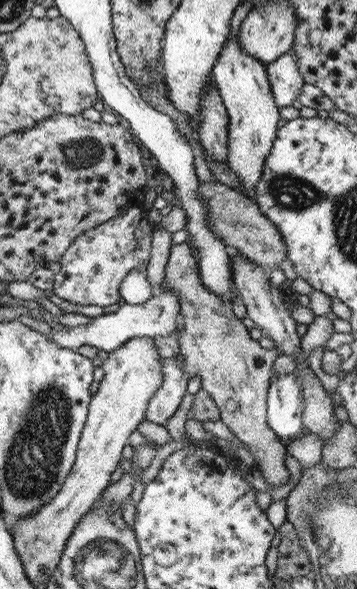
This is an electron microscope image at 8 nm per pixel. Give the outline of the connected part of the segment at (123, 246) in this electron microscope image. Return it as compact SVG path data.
M135 206L126 210L122 215L106 220L103 224L76 236L58 260L59 270L54 274L51 292L61 300L67 300L67 302L80 306L107 307L120 303L118 288L123 278L128 275L129 271L133 269L143 271L147 266L154 228L155 224L147 219L146 210Z

